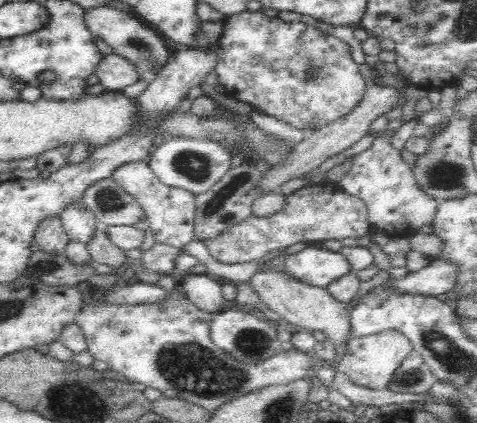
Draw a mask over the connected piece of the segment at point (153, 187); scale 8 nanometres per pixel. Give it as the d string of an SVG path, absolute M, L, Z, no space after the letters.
M145 160L141 162L127 162L118 166L112 178L123 187L143 209L147 228L153 233L157 244L169 244L173 248L182 250L195 239L194 216L196 213L195 195L182 188L171 188L163 184Z

